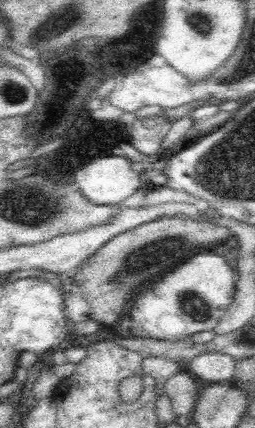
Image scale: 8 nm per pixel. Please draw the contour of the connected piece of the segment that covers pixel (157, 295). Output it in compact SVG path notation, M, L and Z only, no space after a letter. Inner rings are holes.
M216 253L206 255L194 255L186 263L178 265L174 271L166 273L162 279L158 279L154 285L150 285L134 303L130 309L130 321L134 323L134 335L138 337L154 337L154 339L168 339L168 341L184 341L188 335L200 333L200 331L214 331L230 305L236 297L236 273L228 265L228 261Z

